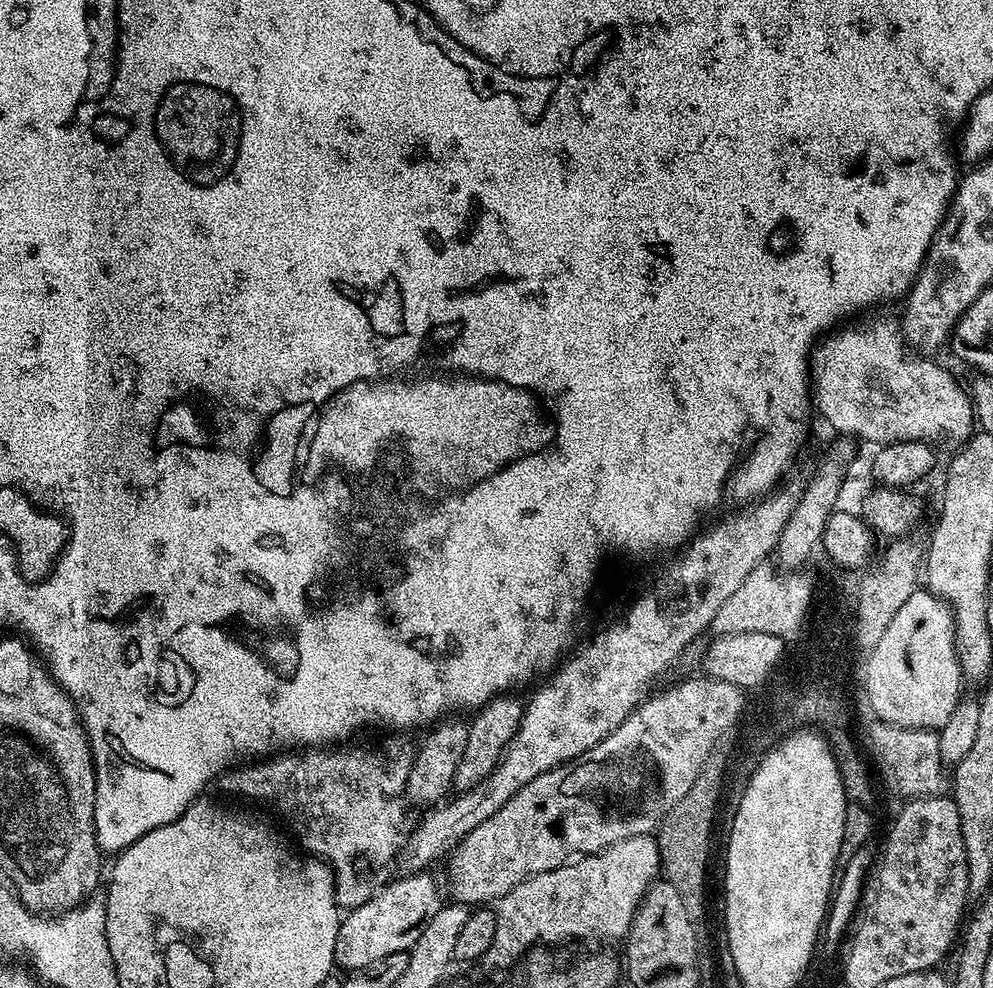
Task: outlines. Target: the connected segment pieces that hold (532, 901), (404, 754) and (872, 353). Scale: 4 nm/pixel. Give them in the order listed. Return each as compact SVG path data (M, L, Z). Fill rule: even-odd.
M647 835L614 842L601 852L526 878L526 882L514 886L514 890L495 901L498 927L483 963L492 968L511 969L521 957L533 951L539 940L554 944L576 939L598 942L600 946L608 946L604 944L611 940L623 941L632 925L636 907L661 872L660 845Z
M404 734L385 736L388 737L381 744L372 744L369 748L308 746L303 750L284 750L279 754L245 763L248 764L245 768L237 767L222 776L234 795L249 796L250 799L257 800L260 804L269 804L274 811L281 812L285 822L292 824L293 834L304 847L301 849L332 865L336 877L336 898L344 906L357 903L361 895L360 887L367 882L368 875L386 867L391 860L395 861L408 843L410 835L410 804L406 799L406 782L408 771L412 769L414 744Z
M880 316L869 324L860 324L857 328L848 327L841 327L825 335L813 347L810 357L814 365L815 409L824 415L825 422L836 434L844 438L855 438L860 442L865 440L871 446L911 440L923 440L925 444L933 446L960 446L974 435L977 421L965 385L960 385L946 369L939 368L932 361L935 359L925 358L920 354L904 356L906 344L902 339L902 324L899 319L891 320L888 316Z

